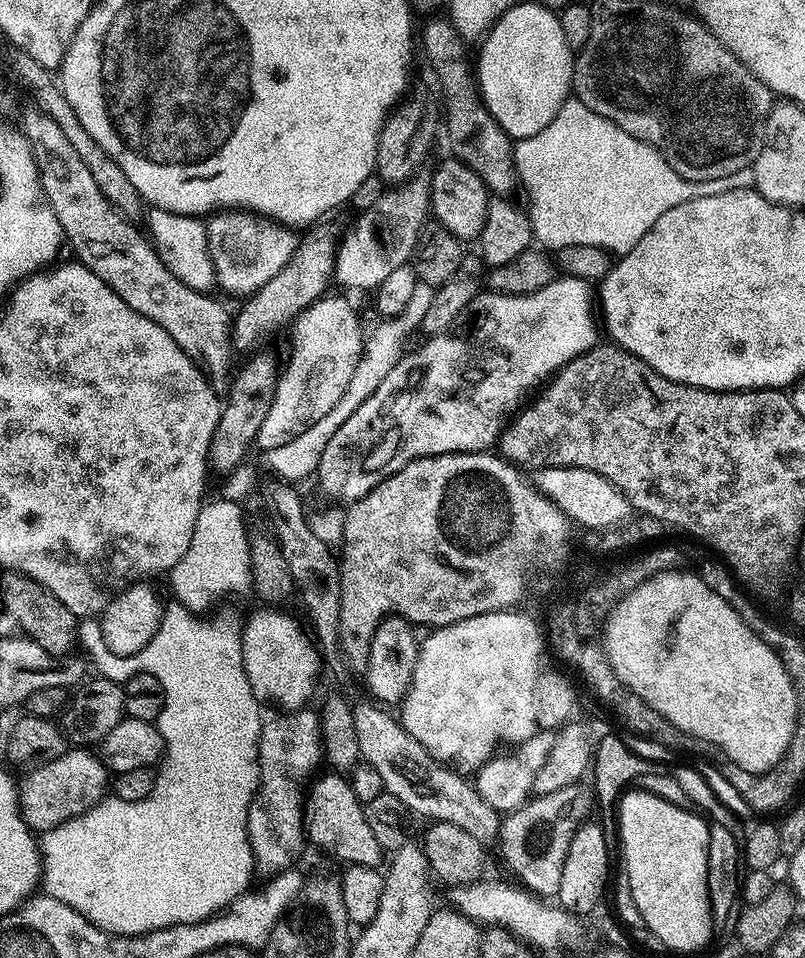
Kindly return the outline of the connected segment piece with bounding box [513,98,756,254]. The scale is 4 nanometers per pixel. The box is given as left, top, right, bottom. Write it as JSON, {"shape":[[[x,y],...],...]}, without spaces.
{"shape":[[[575,98],[560,107],[546,130],[538,130],[538,134],[515,141],[514,145],[516,172],[532,202],[532,235],[544,250],[598,246],[623,254],[666,210],[674,210],[674,206],[682,206],[682,202],[695,196],[750,188],[756,182],[751,167],[717,180],[682,178],[658,150],[626,134],[602,114],[594,114],[590,106]]]}

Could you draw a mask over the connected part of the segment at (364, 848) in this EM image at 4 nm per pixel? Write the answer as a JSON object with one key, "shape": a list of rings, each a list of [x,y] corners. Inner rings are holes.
{"shape":[[[329,774],[320,781],[317,779],[311,785],[306,796],[306,836],[320,848],[326,848],[345,865],[357,864],[380,868],[382,849],[378,838],[370,831],[366,822],[364,804],[362,804],[352,789],[351,783],[343,775]]]}

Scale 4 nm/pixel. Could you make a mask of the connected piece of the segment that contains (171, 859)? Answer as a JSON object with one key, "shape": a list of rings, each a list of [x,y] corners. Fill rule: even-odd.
{"shape":[[[172,602],[172,605],[163,609],[160,617],[160,625],[154,634],[154,638],[150,638],[150,642],[144,648],[137,652],[135,656],[116,656],[110,649],[104,645],[103,642],[95,642],[88,648],[88,652],[92,655],[94,663],[100,667],[100,670],[108,670],[104,668],[128,668],[132,672],[145,672],[146,674],[154,674],[154,678],[158,678],[158,682],[162,682],[162,690],[164,691],[164,709],[162,714],[154,722],[156,727],[160,730],[160,737],[164,740],[164,754],[162,757],[162,765],[164,764],[164,772],[157,771],[155,773],[152,789],[146,798],[142,798],[136,802],[126,802],[125,800],[117,800],[115,798],[105,798],[88,808],[81,813],[80,816],[72,816],[66,822],[62,822],[57,828],[51,828],[48,832],[43,833],[42,839],[38,844],[38,851],[42,857],[42,888],[47,895],[58,898],[58,902],[66,902],[66,906],[70,906],[74,910],[78,910],[78,914],[82,914],[82,918],[89,920],[94,926],[98,926],[103,932],[110,933],[111,936],[142,936],[145,932],[153,932],[159,928],[169,928],[175,924],[193,924],[199,920],[209,920],[210,917],[216,915],[218,912],[223,912],[228,905],[233,904],[239,896],[243,896],[245,892],[249,891],[250,876],[254,874],[254,865],[252,863],[252,851],[250,850],[250,842],[248,841],[248,807],[254,798],[254,794],[260,785],[260,755],[258,754],[258,742],[260,741],[260,725],[262,723],[262,705],[256,699],[254,690],[250,690],[250,682],[246,678],[246,670],[242,666],[242,638],[240,637],[242,631],[241,617],[236,617],[232,612],[224,612],[221,616],[216,616],[213,620],[207,620],[204,614],[197,614],[193,609],[187,608],[186,605],[179,602]]]}

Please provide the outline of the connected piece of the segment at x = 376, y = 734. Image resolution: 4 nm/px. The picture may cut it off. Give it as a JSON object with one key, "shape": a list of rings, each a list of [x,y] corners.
{"shape":[[[356,704],[353,707],[354,729],[357,731],[360,759],[378,770],[384,791],[399,798],[408,807],[409,813],[429,816],[427,819],[432,822],[450,822],[450,826],[468,831],[485,846],[495,845],[500,839],[502,812],[482,796],[471,779],[463,780],[457,769],[435,760],[393,713],[391,716],[383,712],[388,710],[372,704]]]}

